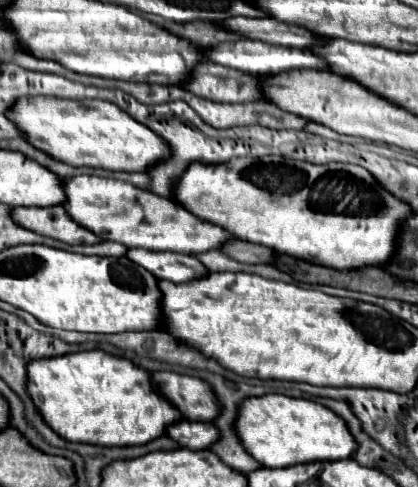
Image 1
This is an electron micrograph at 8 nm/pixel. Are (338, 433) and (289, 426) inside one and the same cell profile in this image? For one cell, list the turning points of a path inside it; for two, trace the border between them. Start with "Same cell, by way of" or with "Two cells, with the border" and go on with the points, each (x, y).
Same cell, by way of (331, 438), (296, 427)

